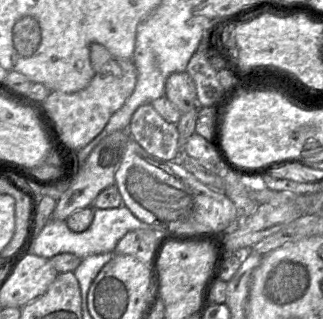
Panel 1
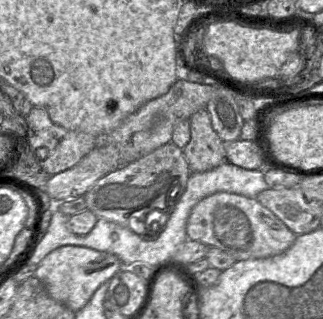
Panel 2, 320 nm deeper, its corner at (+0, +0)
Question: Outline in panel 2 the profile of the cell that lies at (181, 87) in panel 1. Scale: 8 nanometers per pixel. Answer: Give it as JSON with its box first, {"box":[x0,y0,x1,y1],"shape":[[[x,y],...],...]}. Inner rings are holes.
{"box":[183,109,226,173],"shape":[[[206,109],[194,113],[190,119],[191,137],[183,148],[191,173],[212,170],[226,161],[224,142],[214,131]]]}

